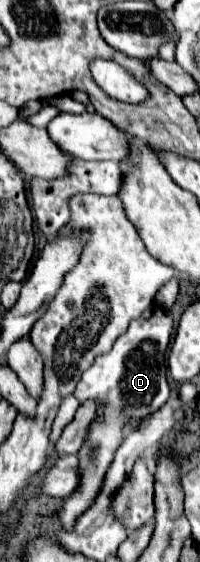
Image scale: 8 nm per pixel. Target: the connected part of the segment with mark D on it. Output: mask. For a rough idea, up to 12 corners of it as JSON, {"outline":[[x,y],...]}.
{"outline":[[153,304],[75,388],[97,418],[63,530],[95,504],[125,428],[169,400],[169,310]]}

